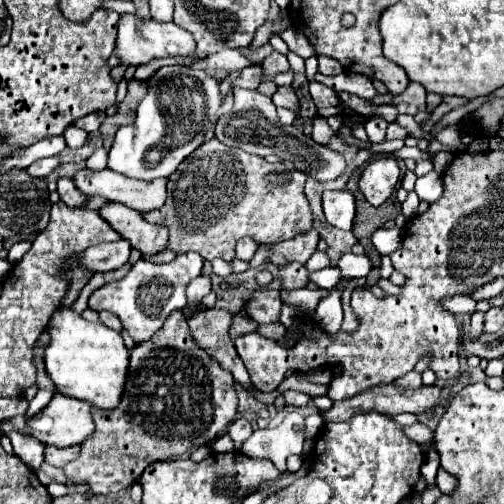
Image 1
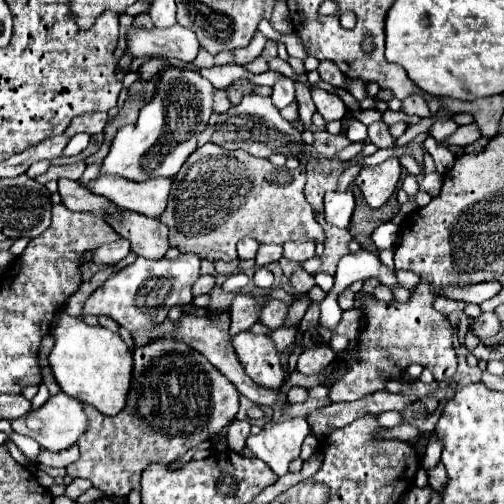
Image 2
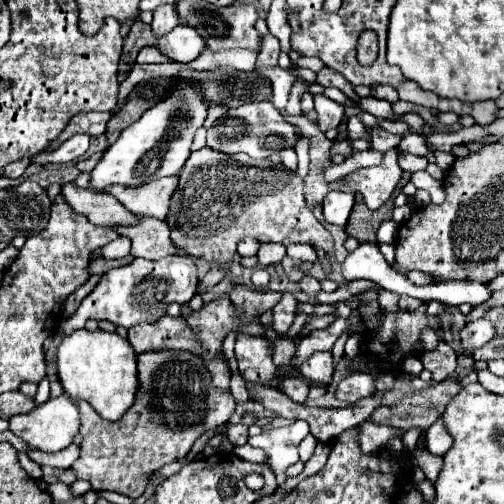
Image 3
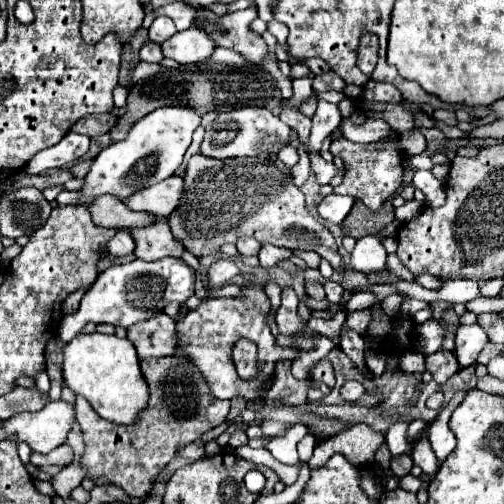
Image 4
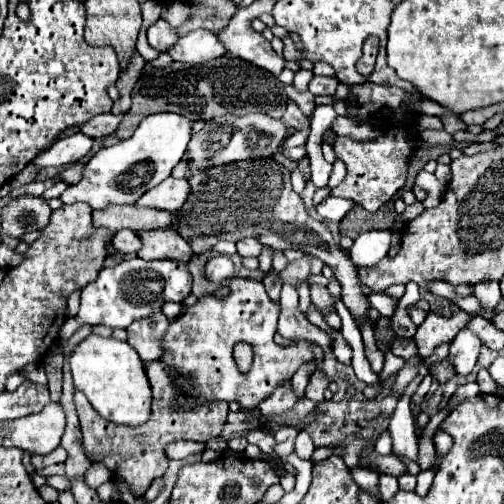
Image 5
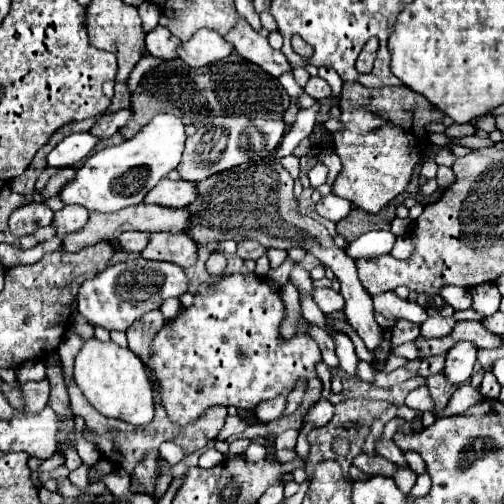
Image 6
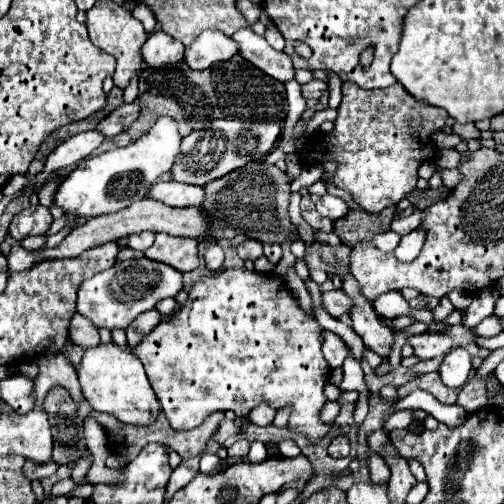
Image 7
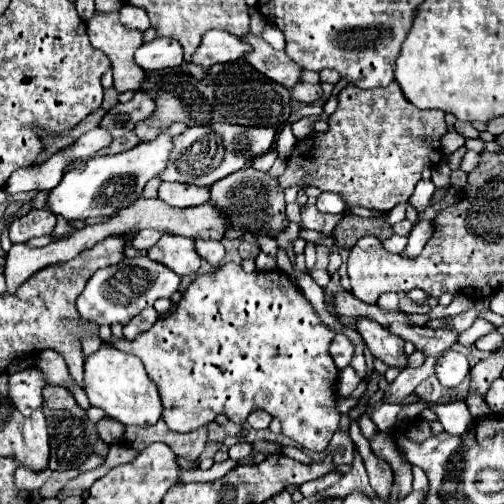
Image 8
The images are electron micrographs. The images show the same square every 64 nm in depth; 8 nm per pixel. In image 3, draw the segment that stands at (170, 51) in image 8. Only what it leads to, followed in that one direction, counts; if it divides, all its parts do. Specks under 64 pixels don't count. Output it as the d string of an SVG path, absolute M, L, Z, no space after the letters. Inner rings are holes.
M162 4L154 10L154 20L152 20L152 30L154 36L162 36L170 32L174 26L178 26L178 14L172 4Z

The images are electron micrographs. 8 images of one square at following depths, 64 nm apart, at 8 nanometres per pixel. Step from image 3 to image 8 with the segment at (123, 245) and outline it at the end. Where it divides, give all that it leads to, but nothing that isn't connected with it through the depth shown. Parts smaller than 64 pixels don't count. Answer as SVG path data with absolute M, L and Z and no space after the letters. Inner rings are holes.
M140 230L132 238L132 246L136 250L148 250L148 248L152 248L160 240L160 236L162 236L162 232L156 232L156 230Z

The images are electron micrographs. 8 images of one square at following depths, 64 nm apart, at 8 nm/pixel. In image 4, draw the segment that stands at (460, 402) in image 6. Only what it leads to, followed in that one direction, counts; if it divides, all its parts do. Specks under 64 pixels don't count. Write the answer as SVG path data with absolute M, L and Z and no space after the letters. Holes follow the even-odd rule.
M428 426L424 432L422 432L422 438L416 442L416 446L414 446L414 450L412 450L412 460L414 460L416 466L422 468L422 472L424 472L426 476L434 478L436 472L438 472L438 468L440 468L440 462L438 462L436 454L432 452L430 442L428 442L426 436L428 436Z

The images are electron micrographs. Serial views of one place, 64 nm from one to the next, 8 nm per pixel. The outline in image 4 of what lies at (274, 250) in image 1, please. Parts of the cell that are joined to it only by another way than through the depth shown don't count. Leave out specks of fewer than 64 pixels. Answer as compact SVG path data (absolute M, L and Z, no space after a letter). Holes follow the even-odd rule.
M292 250L292 254L302 258L306 262L306 266L310 266L310 268L318 268L318 264L320 264L320 256L312 250Z

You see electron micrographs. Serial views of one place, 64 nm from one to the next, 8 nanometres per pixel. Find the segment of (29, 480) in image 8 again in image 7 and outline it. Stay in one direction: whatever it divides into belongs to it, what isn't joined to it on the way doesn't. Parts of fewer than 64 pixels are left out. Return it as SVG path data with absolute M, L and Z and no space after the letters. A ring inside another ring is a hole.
M28 460L24 464L24 474L30 478L30 480L42 480L46 476L52 476L54 472L58 470L58 464L56 462L48 462L48 464L36 464L32 460Z

